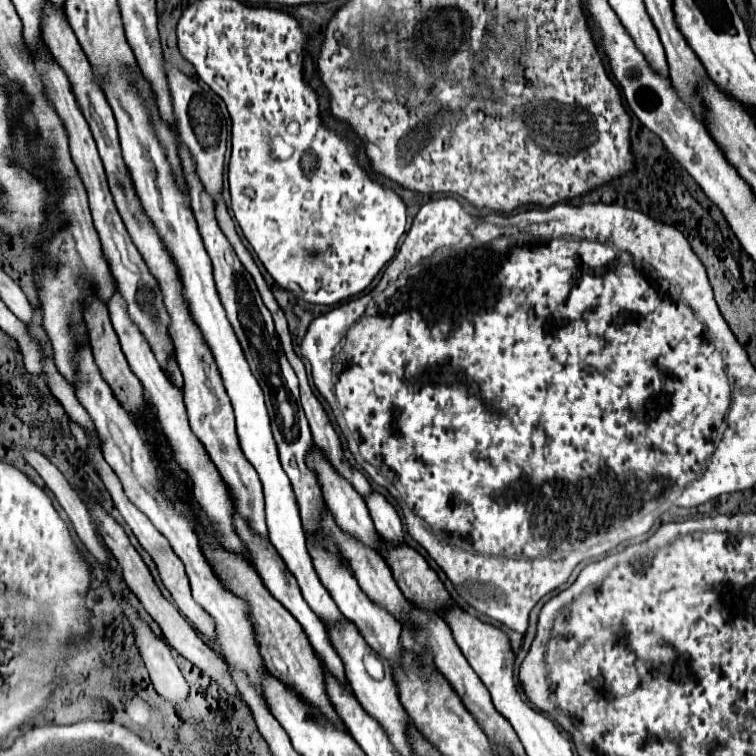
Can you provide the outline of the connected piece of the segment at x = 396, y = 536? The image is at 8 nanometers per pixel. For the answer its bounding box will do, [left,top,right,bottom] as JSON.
[364,492,402,544]

